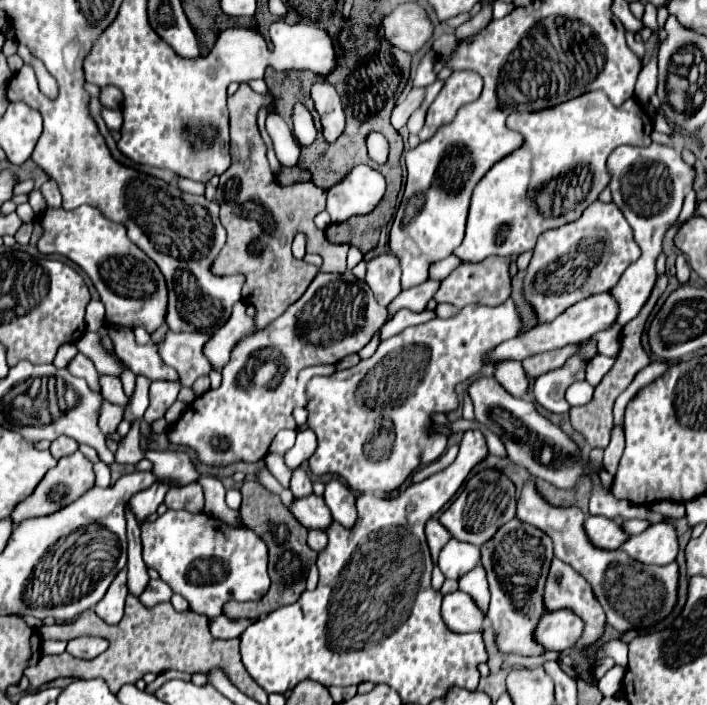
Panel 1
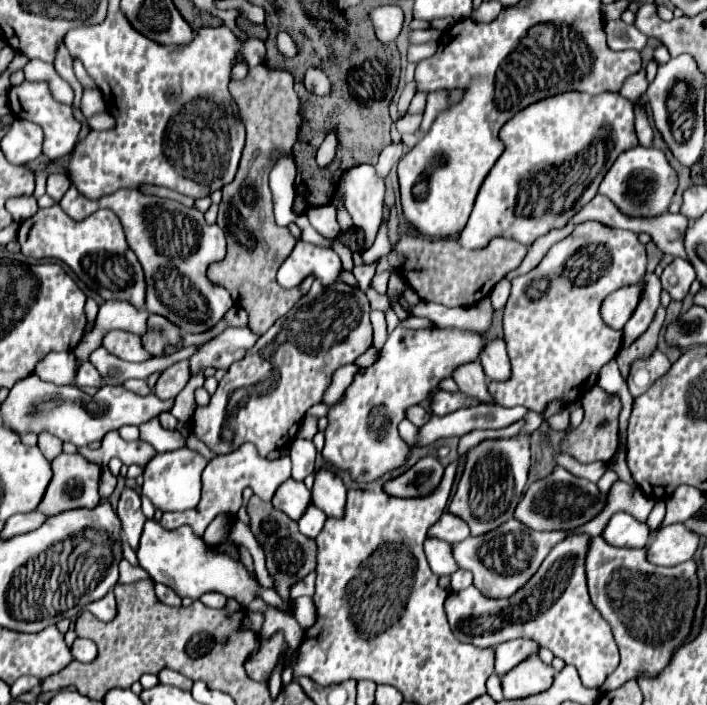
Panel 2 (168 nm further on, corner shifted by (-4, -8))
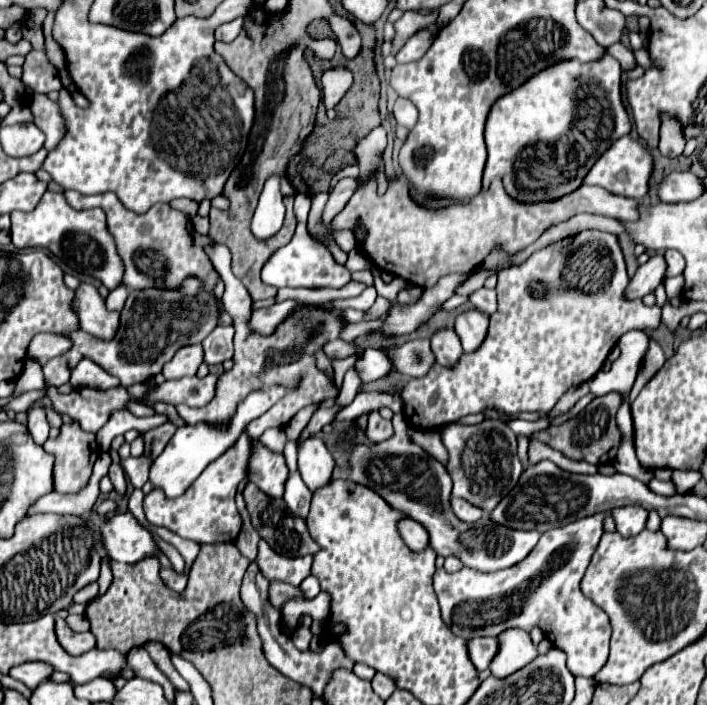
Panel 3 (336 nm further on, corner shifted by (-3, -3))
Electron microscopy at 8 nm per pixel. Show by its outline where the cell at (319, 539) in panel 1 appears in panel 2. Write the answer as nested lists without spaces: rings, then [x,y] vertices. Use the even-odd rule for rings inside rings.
[[[311,506],[311,508],[307,510],[307,514],[303,514],[303,520],[299,520],[299,530],[301,530],[305,536],[309,536],[309,538],[315,540],[317,534],[319,534],[319,530],[323,528],[325,520],[327,520],[327,516],[325,516],[319,508]]]

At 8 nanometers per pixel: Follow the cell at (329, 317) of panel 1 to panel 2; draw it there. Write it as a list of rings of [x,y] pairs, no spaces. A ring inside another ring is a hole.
[[[317,280],[311,290],[285,316],[281,316],[255,342],[253,348],[249,348],[243,360],[231,364],[227,374],[221,378],[217,392],[211,396],[209,404],[195,408],[195,414],[191,418],[195,436],[205,442],[207,448],[217,456],[235,452],[245,442],[255,444],[259,454],[265,458],[273,450],[287,446],[297,436],[305,412],[313,404],[321,402],[317,400],[317,394],[327,388],[327,384],[331,382],[331,374],[337,368],[355,362],[355,358],[361,356],[373,344],[373,326],[369,314],[371,304],[361,288],[349,286],[341,280],[335,280],[333,284],[325,286]]]

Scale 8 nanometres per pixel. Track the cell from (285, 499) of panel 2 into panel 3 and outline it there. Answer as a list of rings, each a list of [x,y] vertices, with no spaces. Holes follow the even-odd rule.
[[[252,439],[252,455],[254,457],[250,459],[248,481],[256,483],[270,497],[282,497],[284,481],[288,475],[282,453],[270,451],[258,439]]]

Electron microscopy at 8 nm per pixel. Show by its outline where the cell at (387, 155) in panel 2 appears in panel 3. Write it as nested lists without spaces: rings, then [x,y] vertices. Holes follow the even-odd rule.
[[[342,179],[342,181],[334,187],[334,191],[330,193],[330,199],[328,199],[328,203],[326,203],[324,211],[322,211],[322,217],[320,217],[320,223],[322,223],[322,225],[328,225],[330,219],[344,209],[344,205],[348,203],[348,199],[350,199],[352,193],[356,191],[356,187],[358,187],[358,181],[356,181],[356,179]]]

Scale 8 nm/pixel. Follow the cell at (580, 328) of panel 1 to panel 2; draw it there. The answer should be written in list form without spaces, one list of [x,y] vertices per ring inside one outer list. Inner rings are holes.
[[[641,282],[633,286],[625,286],[621,290],[611,292],[601,304],[601,318],[609,328],[623,330],[625,322],[631,318],[641,296]]]

